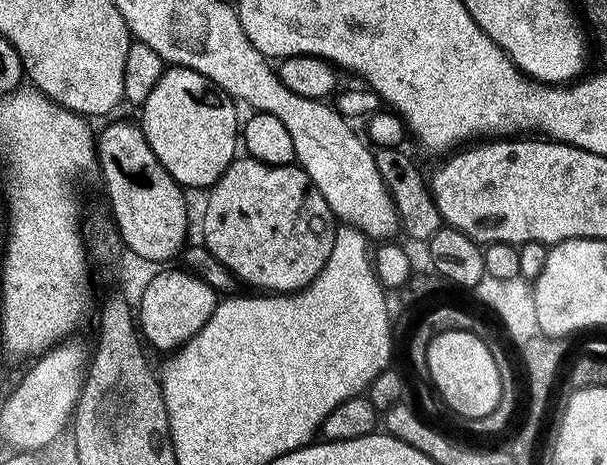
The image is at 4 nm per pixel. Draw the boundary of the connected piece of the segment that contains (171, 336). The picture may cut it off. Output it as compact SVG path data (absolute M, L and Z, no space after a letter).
M169 267L160 272L150 284L139 293L138 332L147 343L152 343L163 354L171 354L181 348L206 322L210 322L210 314L214 314L218 303L218 294L202 278L185 272L179 267Z

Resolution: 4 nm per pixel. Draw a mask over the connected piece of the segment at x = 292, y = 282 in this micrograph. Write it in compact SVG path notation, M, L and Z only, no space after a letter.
M245 155L243 158L232 161L232 164L216 179L215 184L207 189L206 196L208 196L208 201L204 204L204 237L202 237L202 243L205 248L210 250L210 254L214 254L214 258L218 258L218 262L222 262L222 266L226 266L236 275L237 281L241 285L249 284L252 287L249 289L263 290L268 294L291 294L305 288L322 270L322 266L326 266L326 258L330 258L330 250L334 250L334 234L338 227L338 220L333 215L330 206L326 204L326 199L322 198L322 194L314 186L314 182L295 163L267 164L261 160L255 160L253 156Z

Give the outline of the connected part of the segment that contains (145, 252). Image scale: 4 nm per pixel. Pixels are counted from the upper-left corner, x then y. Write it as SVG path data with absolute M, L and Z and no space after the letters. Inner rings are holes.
M120 120L117 124L108 124L104 129L99 129L98 139L96 142L96 158L98 161L98 173L104 179L104 192L108 195L108 204L112 207L110 212L110 219L112 223L116 225L117 230L120 232L120 236L123 240L123 247L127 251L134 254L138 254L139 257L148 258L151 262L156 262L161 265L167 265L169 262L175 261L179 257L180 253L184 251L186 247L186 241L188 236L188 204L184 201L184 195L186 195L185 189L179 182L170 175L166 170L166 166L162 166L162 162L158 162L158 158L154 158L154 150L150 150L150 142L146 142L144 132L140 129L139 123L132 122L127 124L126 121Z

